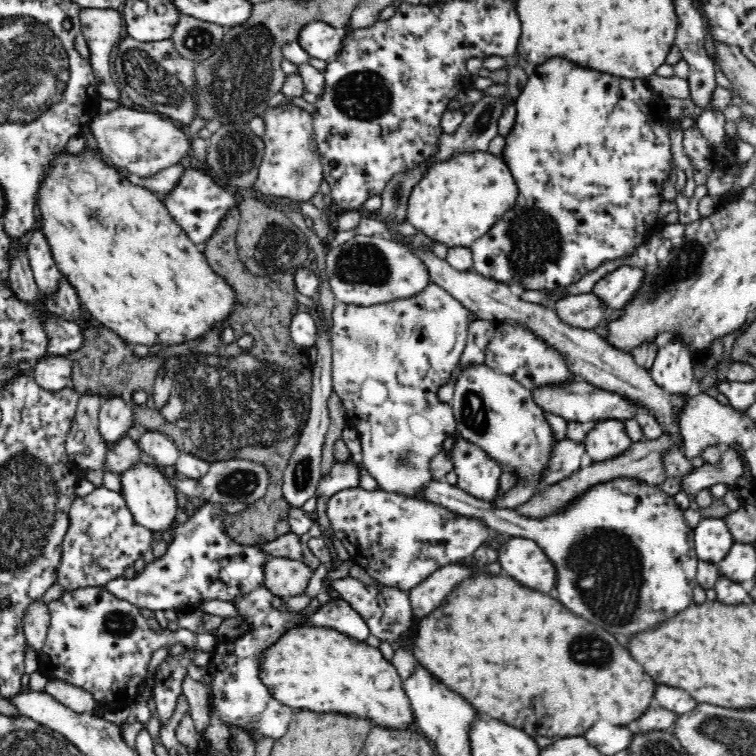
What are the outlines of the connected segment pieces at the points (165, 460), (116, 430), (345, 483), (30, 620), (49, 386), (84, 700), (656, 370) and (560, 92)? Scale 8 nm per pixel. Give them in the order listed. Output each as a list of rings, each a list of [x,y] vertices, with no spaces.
[[[144,429],[138,445],[148,456],[151,456],[160,466],[174,466],[180,451],[175,442],[166,433]]]
[[[111,396],[102,403],[98,426],[104,440],[116,442],[128,428],[135,426],[135,412],[123,398]]]
[[[349,457],[346,461],[336,462],[330,472],[320,479],[316,497],[328,498],[339,490],[358,487],[360,471],[357,464],[358,462],[352,457]]]
[[[42,600],[32,602],[24,614],[23,633],[27,644],[36,652],[44,646],[50,628],[50,618],[48,606]]]
[[[46,355],[37,362],[33,362],[32,378],[42,387],[42,390],[61,392],[66,386],[72,385],[72,361],[62,355]]]
[[[49,679],[44,691],[78,714],[93,714],[97,710],[94,696],[90,692],[62,680]]]
[[[660,343],[651,377],[670,395],[686,395],[694,380],[694,360],[682,343]]]
[[[550,60],[550,64],[538,65],[534,68],[534,74],[528,76],[526,86],[522,88],[520,96],[514,103],[517,108],[517,115],[514,127],[506,136],[505,147],[501,156],[510,172],[514,175],[515,186],[518,189],[516,202],[503,213],[499,220],[484,235],[475,240],[471,246],[473,256],[472,269],[486,276],[494,278],[498,282],[520,282],[525,290],[554,290],[558,286],[570,286],[578,282],[590,270],[618,260],[626,258],[634,248],[646,238],[650,226],[656,220],[656,212],[663,200],[660,194],[663,193],[662,184],[670,178],[674,158],[672,157],[672,146],[668,125],[669,116],[666,113],[666,102],[658,92],[649,87],[645,79],[626,79],[604,74],[604,72],[586,72],[584,68],[578,68],[576,64],[570,64],[568,60]]]

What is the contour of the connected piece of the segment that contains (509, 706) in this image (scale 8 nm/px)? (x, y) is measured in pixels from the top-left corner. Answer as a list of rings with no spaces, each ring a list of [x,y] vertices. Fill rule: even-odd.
[[[501,573],[499,575],[490,574],[474,574],[468,578],[464,578],[458,586],[454,586],[450,593],[446,594],[446,598],[438,604],[435,612],[428,613],[424,618],[419,618],[416,625],[413,626],[413,635],[411,636],[411,648],[413,656],[418,660],[420,665],[423,666],[424,671],[427,671],[439,683],[448,686],[450,690],[458,692],[461,697],[464,697],[470,704],[476,707],[480,715],[488,716],[502,721],[508,726],[516,726],[522,728],[525,733],[530,736],[558,736],[558,738],[568,738],[568,736],[584,736],[598,720],[608,720],[614,726],[627,726],[628,722],[637,720],[648,710],[648,706],[654,698],[656,684],[650,676],[646,676],[646,672],[636,664],[637,661],[630,658],[630,654],[626,652],[626,648],[622,648],[622,644],[608,634],[604,628],[600,628],[597,624],[580,618],[568,608],[564,608],[561,602],[554,600],[554,598],[546,598],[546,594],[537,589],[528,588],[526,585],[514,580],[513,577],[508,577]],[[534,608],[536,614],[546,614],[546,616],[518,616],[524,610]]]

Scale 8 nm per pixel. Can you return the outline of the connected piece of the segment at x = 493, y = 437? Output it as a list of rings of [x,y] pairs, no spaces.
[[[485,363],[473,364],[461,368],[461,372],[457,376],[451,405],[457,420],[456,434],[460,434],[474,446],[480,447],[483,454],[498,462],[499,466],[506,466],[506,468],[518,472],[518,476],[511,474],[515,478],[511,489],[505,492],[500,499],[494,499],[491,503],[497,505],[498,508],[513,510],[516,506],[531,499],[542,486],[543,470],[549,461],[550,450],[552,450],[552,428],[544,418],[542,407],[536,406],[532,392],[526,390],[525,385],[520,384],[511,376],[487,367]]]

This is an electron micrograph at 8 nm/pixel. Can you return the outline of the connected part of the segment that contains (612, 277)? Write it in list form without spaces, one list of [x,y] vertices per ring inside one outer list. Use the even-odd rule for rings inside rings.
[[[623,265],[608,273],[595,283],[591,291],[594,295],[598,296],[598,300],[602,301],[602,303],[608,307],[606,316],[608,316],[610,311],[617,311],[618,308],[622,308],[622,305],[630,300],[631,296],[635,293],[635,290],[641,285],[645,272],[646,270],[644,271],[642,268],[636,266]]]

